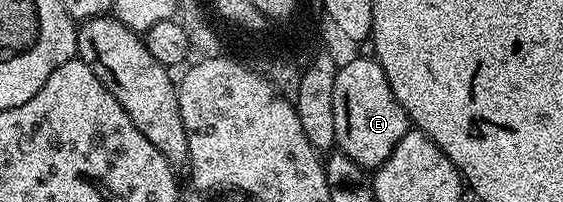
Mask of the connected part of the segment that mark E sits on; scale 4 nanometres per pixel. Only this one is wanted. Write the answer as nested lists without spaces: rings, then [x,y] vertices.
[[[352,58],[347,65],[340,67],[335,74],[333,86],[333,126],[335,127],[335,143],[338,151],[349,154],[353,162],[357,162],[365,169],[374,170],[393,154],[397,142],[409,131],[407,112],[397,102],[389,82],[385,78],[385,70],[378,60],[360,60]]]

